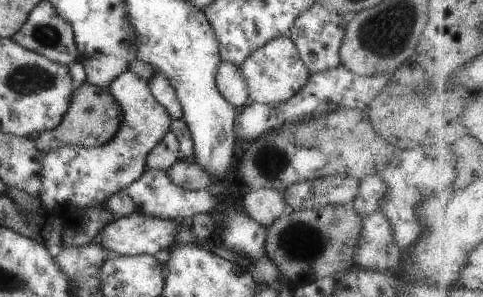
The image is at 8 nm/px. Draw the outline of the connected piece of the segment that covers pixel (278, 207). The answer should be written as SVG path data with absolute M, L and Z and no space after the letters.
M277 188L252 189L242 198L242 204L247 215L266 228L290 210L284 192Z

